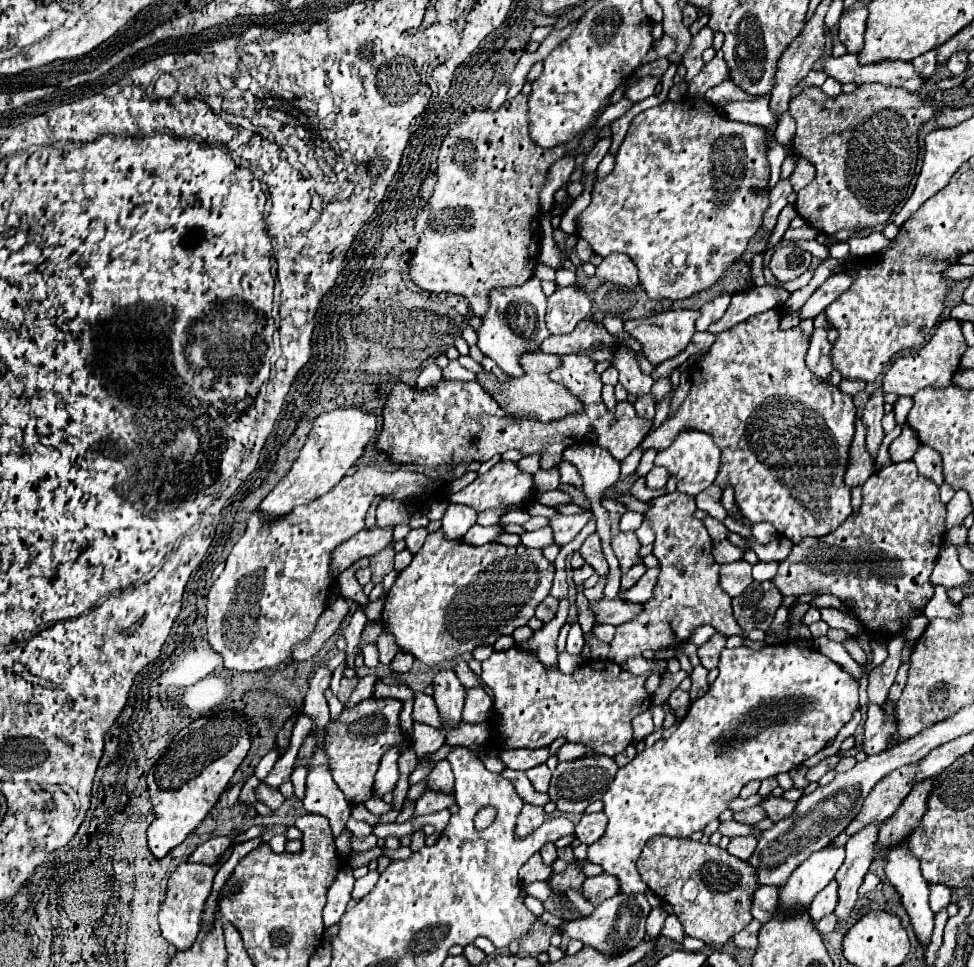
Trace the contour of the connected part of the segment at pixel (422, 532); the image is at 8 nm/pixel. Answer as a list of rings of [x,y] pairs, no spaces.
[[[420,527],[420,529],[412,529],[412,531],[408,533],[408,537],[406,537],[406,545],[408,545],[408,551],[412,551],[412,553],[418,553],[418,551],[422,549],[422,545],[424,545],[426,537],[428,537],[428,529],[426,529],[426,527]]]

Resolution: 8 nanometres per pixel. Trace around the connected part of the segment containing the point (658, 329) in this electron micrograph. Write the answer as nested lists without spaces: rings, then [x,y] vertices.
[[[676,309],[676,311],[666,311],[666,313],[658,313],[652,317],[644,317],[644,319],[628,319],[624,321],[624,329],[642,343],[644,355],[648,357],[648,361],[652,365],[660,365],[666,359],[676,357],[678,353],[682,353],[692,335],[696,333],[696,319],[700,317],[700,311],[692,311],[692,309]]]

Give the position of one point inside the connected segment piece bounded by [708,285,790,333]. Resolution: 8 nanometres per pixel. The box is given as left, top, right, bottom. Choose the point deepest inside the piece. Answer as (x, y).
(743, 305)

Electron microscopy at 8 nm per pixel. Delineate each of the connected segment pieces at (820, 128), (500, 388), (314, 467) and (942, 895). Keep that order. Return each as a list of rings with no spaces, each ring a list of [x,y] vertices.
[[[872,83],[835,98],[826,95],[820,87],[806,87],[790,101],[790,115],[796,121],[796,135],[792,139],[794,153],[816,165],[816,179],[798,191],[794,205],[798,215],[826,235],[834,235],[840,229],[870,229],[886,223],[894,207],[908,195],[918,163],[918,129],[934,117],[934,107],[922,101],[918,93]]]
[[[527,351],[522,357],[522,367],[524,367],[526,375],[520,379],[499,382],[492,373],[482,370],[477,374],[477,382],[512,417],[530,417],[530,419],[538,419],[542,423],[548,423],[548,421],[556,421],[556,419],[580,413],[584,409],[584,405],[578,401],[578,397],[574,397],[564,385],[554,383],[548,377],[548,373],[552,369],[560,367],[560,356],[541,351]]]
[[[360,405],[322,413],[314,421],[308,441],[302,447],[292,469],[280,479],[280,483],[272,489],[272,493],[258,505],[262,515],[264,517],[286,515],[296,505],[310,503],[312,499],[334,489],[334,485],[338,485],[338,481],[346,475],[346,471],[360,459],[360,455],[364,453],[364,447],[370,443],[374,431],[376,431],[376,415],[368,413]]]
[[[930,885],[929,892],[929,905],[935,914],[950,904],[951,889],[945,885]]]

